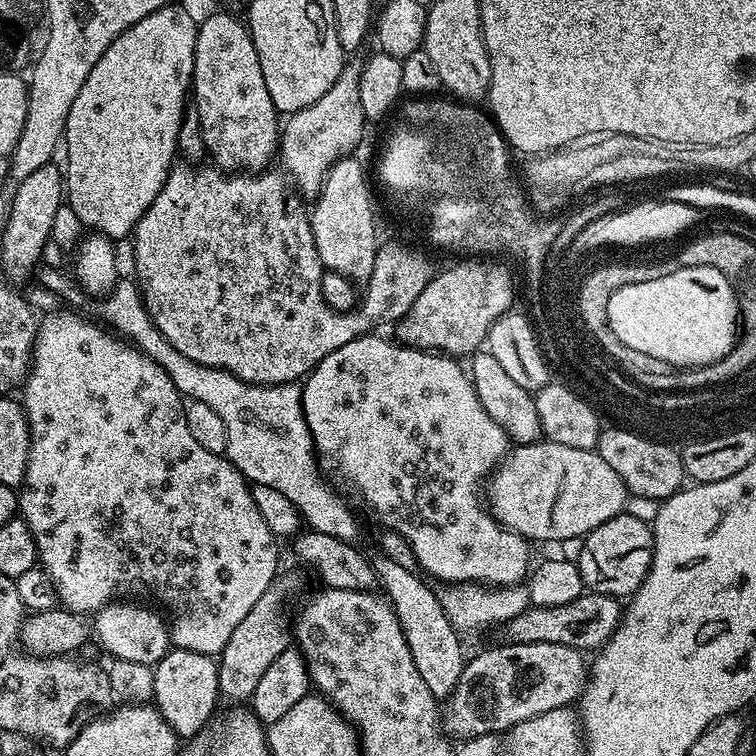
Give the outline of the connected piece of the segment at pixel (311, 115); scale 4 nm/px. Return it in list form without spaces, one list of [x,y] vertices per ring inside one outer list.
[[[345,63],[342,74],[338,74],[338,82],[314,102],[314,106],[306,106],[302,110],[291,113],[288,121],[283,121],[282,131],[278,141],[279,159],[284,159],[283,171],[290,177],[295,191],[301,197],[315,198],[320,195],[326,174],[333,164],[345,159],[360,144],[364,136],[364,111],[362,98],[358,95],[360,81],[359,63]]]

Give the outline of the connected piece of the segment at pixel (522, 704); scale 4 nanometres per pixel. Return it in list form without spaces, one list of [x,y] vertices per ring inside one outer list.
[[[503,642],[497,648],[490,648],[486,652],[480,652],[476,657],[469,659],[465,663],[464,669],[461,672],[461,678],[453,689],[451,696],[446,700],[446,705],[442,712],[442,728],[449,737],[467,738],[470,736],[481,736],[482,734],[490,734],[491,732],[497,734],[507,733],[514,726],[518,726],[518,722],[526,722],[530,718],[534,718],[538,714],[546,714],[546,710],[558,710],[559,708],[566,708],[575,705],[581,699],[582,693],[585,691],[586,685],[590,679],[590,664],[586,661],[585,653],[580,652],[577,648],[570,646],[558,646],[554,642],[530,642],[529,644],[514,644],[511,642]]]

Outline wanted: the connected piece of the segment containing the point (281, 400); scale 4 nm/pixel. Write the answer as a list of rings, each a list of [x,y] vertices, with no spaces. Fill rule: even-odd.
[[[121,277],[100,303],[100,316],[107,327],[162,365],[182,396],[205,402],[217,411],[226,427],[226,458],[249,483],[269,486],[285,495],[311,531],[348,543],[357,541],[360,530],[351,510],[323,480],[313,438],[301,409],[299,383],[248,384],[220,368],[202,366],[179,354],[154,326],[145,310],[139,285],[133,279]]]

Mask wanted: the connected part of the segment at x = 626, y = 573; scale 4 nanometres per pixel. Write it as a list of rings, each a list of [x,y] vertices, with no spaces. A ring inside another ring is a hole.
[[[625,510],[610,518],[610,522],[602,522],[602,526],[590,530],[583,537],[579,545],[578,563],[587,591],[617,598],[631,598],[638,586],[642,586],[652,561],[652,529],[647,519],[631,516],[630,512]]]

